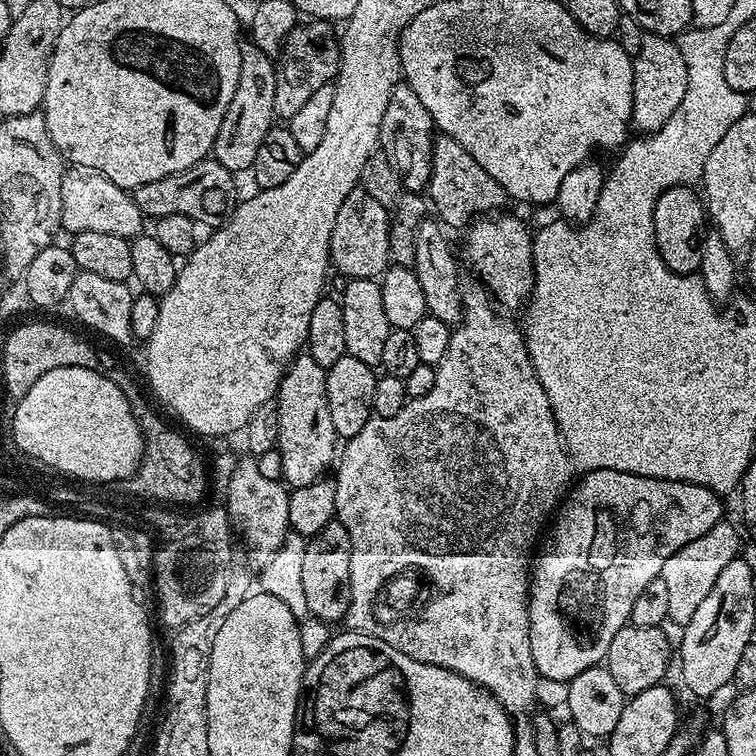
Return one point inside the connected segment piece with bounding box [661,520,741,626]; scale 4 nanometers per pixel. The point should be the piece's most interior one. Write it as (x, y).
(689, 575)

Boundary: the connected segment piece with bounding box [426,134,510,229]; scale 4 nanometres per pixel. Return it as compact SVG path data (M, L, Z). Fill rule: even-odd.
M443 134L437 135L432 142L432 169L426 196L432 199L432 204L436 207L435 215L449 229L450 227L463 229L477 218L499 213L503 209L500 207L510 200L502 186L498 186L498 182L494 182L494 178L490 178L490 174L486 174L486 170L482 170L482 166L478 166L474 158L470 158L467 150L462 150L462 146L454 142L454 138Z

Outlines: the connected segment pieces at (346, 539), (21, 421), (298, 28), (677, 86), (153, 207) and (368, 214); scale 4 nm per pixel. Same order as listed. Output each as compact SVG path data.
M334 519L318 534L307 537L306 562L302 565L302 590L306 593L306 606L309 617L323 620L329 626L339 625L344 619L346 610L350 606L350 534L346 534L346 526L342 526L340 521Z
M66 366L62 370L50 370L50 374L42 374L42 378L38 378L38 382L34 382L34 386L30 386L28 393L19 397L15 404L16 410L11 413L10 418L16 422L16 436L19 444L24 444L24 448L28 452L36 452L35 456L39 456L48 464L56 464L59 468L68 468L68 472L80 476L97 477L102 482L124 480L128 476L134 475L136 468L140 465L140 460L144 454L144 440L143 434L140 432L139 422L136 420L135 414L131 412L130 402L126 400L125 394L114 382L110 382L110 378L104 376L103 371L95 372L90 368L79 368L78 366Z
M305 19L303 22L296 23L290 30L286 42L280 47L280 54L276 60L274 110L276 111L276 116L279 119L282 118L281 121L292 120L294 114L298 114L299 107L303 106L314 95L314 90L322 90L322 86L332 84L335 81L336 74L340 71L340 42L337 29L335 32L332 28L335 27L327 20Z
M645 35L642 50L632 57L634 70L634 94L632 95L631 127L637 133L647 134L658 131L666 125L682 96L688 92L688 71L679 43L666 36Z
M205 158L178 174L170 174L166 178L158 178L154 182L133 188L131 194L141 214L153 221L161 220L166 214L186 214L186 218L201 225L219 226L232 215L232 209L238 203L236 180L237 177L226 170L226 166L222 166L217 160Z
M361 186L350 190L338 210L338 218L334 218L334 230L330 234L330 250L328 259L331 267L336 268L348 280L371 280L383 276L384 271L390 266L390 212L384 209Z

